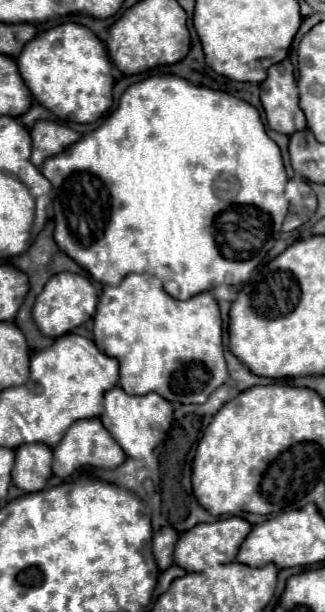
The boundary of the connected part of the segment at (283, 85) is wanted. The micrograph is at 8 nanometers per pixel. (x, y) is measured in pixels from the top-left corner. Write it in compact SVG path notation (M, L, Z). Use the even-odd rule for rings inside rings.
M289 59L269 69L269 77L261 83L261 103L273 131L291 135L293 131L307 127L305 113L299 107L299 89Z

